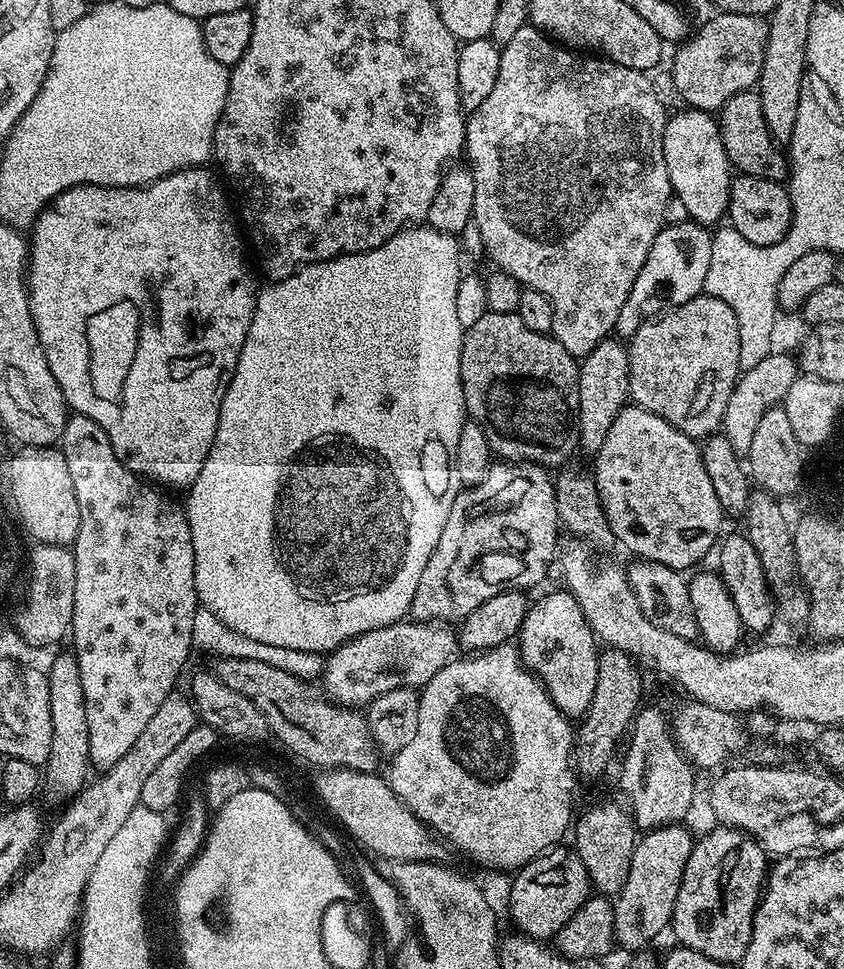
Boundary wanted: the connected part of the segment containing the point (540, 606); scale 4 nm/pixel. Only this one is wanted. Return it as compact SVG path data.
M567 590L559 591L542 597L537 604L535 601L529 607L518 633L520 663L543 684L548 692L548 697L552 699L559 712L563 712L569 718L582 718L588 713L588 707L594 698L594 686L598 682L598 662L596 661L598 641L592 635L591 628L585 624L582 610L571 592Z

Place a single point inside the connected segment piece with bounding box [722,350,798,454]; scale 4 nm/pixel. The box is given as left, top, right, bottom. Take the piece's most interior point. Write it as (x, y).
(757, 389)

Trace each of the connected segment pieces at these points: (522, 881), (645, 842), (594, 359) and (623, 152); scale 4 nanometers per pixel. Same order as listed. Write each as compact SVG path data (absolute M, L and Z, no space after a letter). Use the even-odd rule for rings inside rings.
M557 846L549 848L541 856L535 856L529 864L515 873L512 880L512 889L508 892L508 912L512 915L512 920L517 924L519 931L523 935L541 942L555 937L556 933L574 918L574 914L588 901L590 895L590 885L586 866L582 866L580 855L571 847Z
M680 824L653 828L637 839L630 874L626 874L626 886L622 886L620 895L615 897L612 911L612 929L619 947L643 949L643 944L650 943L663 928L665 931L671 925L678 886L693 843L693 833Z
M609 338L598 346L594 346L594 350L590 350L590 354L586 354L579 361L579 365L579 447L585 448L588 454L595 454L602 446L606 430L610 430L610 422L614 422L614 418L618 418L618 414L630 400L628 394L628 349L619 339Z
M531 26L520 28L502 45L494 88L487 95L486 102L467 117L464 130L467 163L474 178L472 224L480 235L485 253L492 248L650 248L665 225L663 211L673 195L664 157L666 111L647 78L643 71L628 69L612 60L592 54L577 54Z

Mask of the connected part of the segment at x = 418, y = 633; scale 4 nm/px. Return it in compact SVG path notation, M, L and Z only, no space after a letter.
M401 622L344 641L325 659L323 695L335 704L360 710L392 690L423 688L457 651L457 633L448 628L444 622Z

